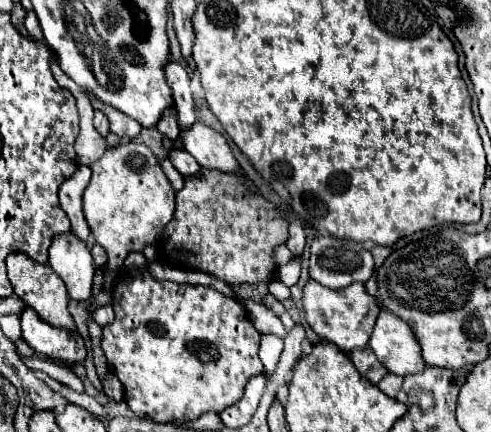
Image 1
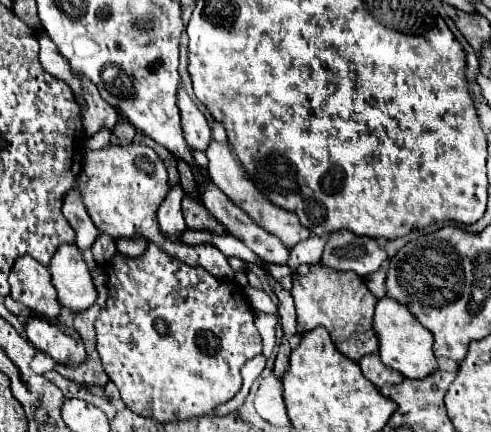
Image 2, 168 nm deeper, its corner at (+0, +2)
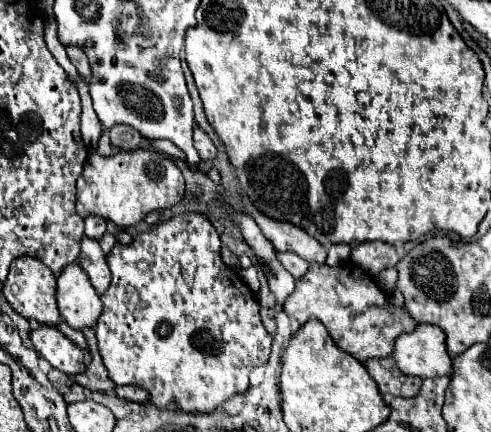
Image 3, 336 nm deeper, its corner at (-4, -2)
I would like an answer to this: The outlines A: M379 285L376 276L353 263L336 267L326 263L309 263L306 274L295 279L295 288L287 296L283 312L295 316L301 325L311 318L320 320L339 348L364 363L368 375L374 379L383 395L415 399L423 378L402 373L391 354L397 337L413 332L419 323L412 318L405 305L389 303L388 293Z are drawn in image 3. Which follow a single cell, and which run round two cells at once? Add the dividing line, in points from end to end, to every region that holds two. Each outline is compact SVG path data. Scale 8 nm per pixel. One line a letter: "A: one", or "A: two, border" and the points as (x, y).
A: two, border (391, 355), (368, 358), (363, 362)

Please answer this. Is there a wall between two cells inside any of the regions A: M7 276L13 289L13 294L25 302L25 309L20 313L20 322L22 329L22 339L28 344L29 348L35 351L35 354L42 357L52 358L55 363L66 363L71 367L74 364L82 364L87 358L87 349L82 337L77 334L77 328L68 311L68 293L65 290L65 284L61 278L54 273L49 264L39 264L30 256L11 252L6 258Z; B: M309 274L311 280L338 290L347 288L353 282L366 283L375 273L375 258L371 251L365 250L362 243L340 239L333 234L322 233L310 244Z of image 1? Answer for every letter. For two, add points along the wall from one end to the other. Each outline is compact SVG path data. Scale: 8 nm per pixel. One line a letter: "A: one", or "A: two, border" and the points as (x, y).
A: two, border (25, 307), (31, 307), (45, 321), (52, 325), (64, 327), (73, 333), (76, 332)
B: one

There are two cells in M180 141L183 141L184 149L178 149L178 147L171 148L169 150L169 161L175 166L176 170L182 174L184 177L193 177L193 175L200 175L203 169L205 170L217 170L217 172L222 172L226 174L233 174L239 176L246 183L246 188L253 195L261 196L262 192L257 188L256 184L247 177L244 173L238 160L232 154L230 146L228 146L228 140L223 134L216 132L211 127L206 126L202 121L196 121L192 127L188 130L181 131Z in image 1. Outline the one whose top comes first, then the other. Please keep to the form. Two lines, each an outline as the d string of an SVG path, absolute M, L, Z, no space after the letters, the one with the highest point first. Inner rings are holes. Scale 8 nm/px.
M196 121L188 130L181 131L180 141L183 141L185 152L189 152L202 169L239 176L245 181L245 187L250 194L261 196L262 192L244 173L223 134L206 126L202 121Z
M171 148L169 150L169 161L172 161L176 170L184 177L200 175L201 171L203 171L198 161L189 152L185 152L185 149Z

